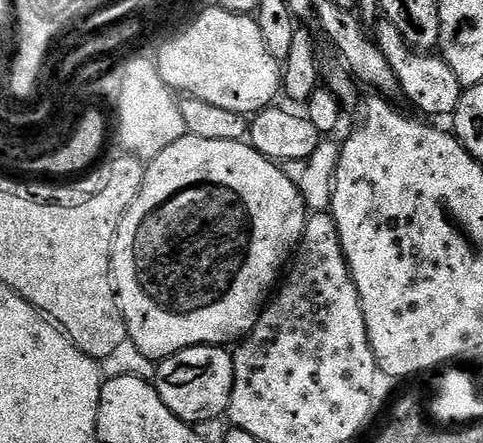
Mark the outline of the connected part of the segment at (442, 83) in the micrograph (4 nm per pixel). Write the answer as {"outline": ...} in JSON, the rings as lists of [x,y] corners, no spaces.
{"outline":[[[385,17],[380,18],[375,25],[375,31],[373,27],[375,44],[381,49],[381,53],[385,53],[389,65],[393,65],[393,73],[397,73],[397,81],[403,90],[402,98],[408,99],[416,107],[414,110],[420,116],[454,116],[459,99],[465,89],[457,81],[457,73],[453,73],[453,69],[449,69],[449,65],[444,61],[442,54],[417,53],[415,48],[407,44],[405,37],[401,37],[401,29],[397,29],[397,25],[393,25],[393,21],[389,21]]]}

